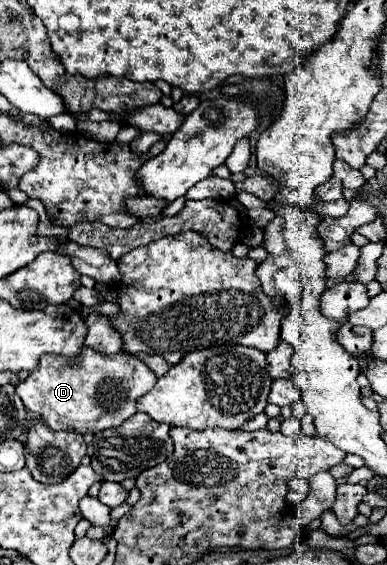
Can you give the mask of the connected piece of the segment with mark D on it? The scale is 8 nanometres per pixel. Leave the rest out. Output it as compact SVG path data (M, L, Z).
M85 346L77 360L41 356L39 370L31 372L25 382L17 384L17 394L25 408L41 416L49 428L87 434L117 428L123 420L131 418L137 412L137 398L147 394L155 382L155 372L151 372L139 358L131 354L107 356Z

